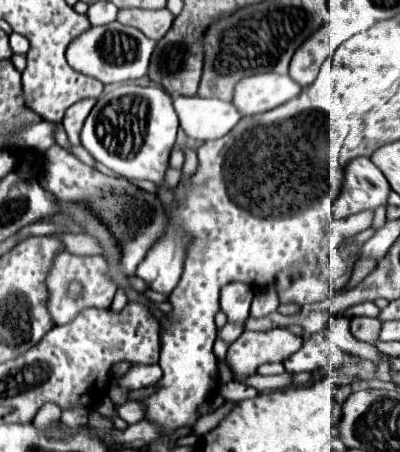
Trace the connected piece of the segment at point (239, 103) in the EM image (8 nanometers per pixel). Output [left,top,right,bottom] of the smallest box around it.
[232,71,302,115]

